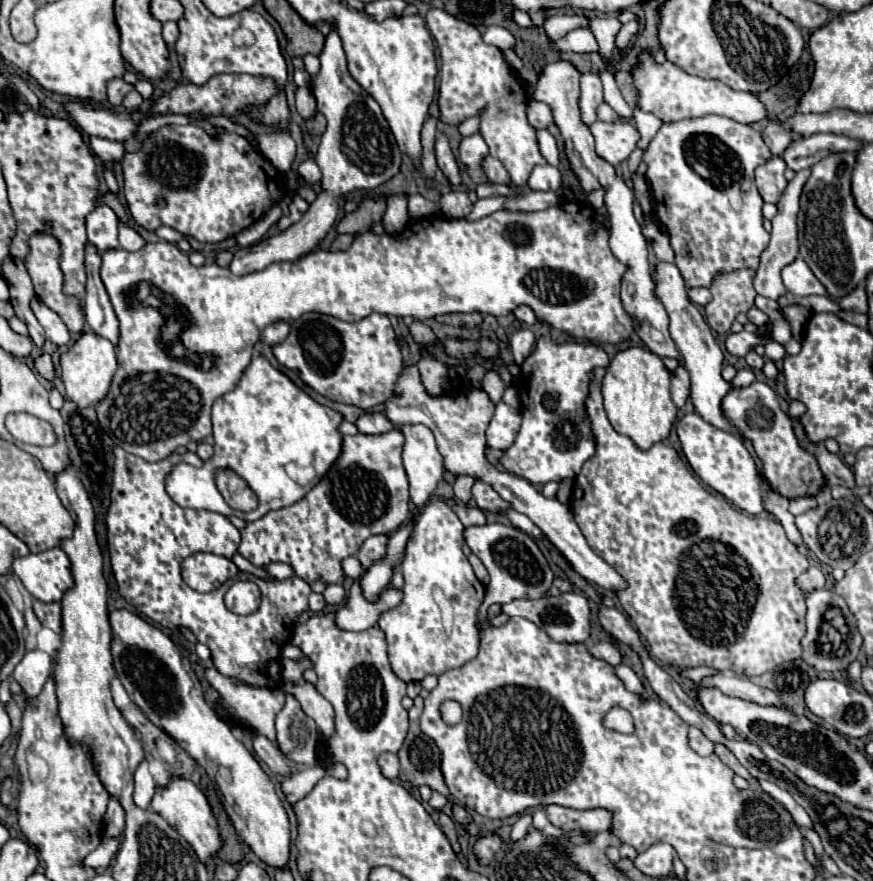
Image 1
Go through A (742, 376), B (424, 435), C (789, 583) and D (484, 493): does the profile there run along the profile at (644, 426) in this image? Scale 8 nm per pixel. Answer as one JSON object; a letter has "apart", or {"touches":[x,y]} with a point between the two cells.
{"A":"apart","B":"apart","C":{"touches":[614,427]},"D":"apart"}

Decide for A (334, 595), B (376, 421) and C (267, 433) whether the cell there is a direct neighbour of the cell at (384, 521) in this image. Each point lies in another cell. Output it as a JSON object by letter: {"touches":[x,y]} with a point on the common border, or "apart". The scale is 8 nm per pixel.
{"A":{"touches":[334,583]},"B":{"touches":[377,433]},"C":{"touches":[308,490]}}

